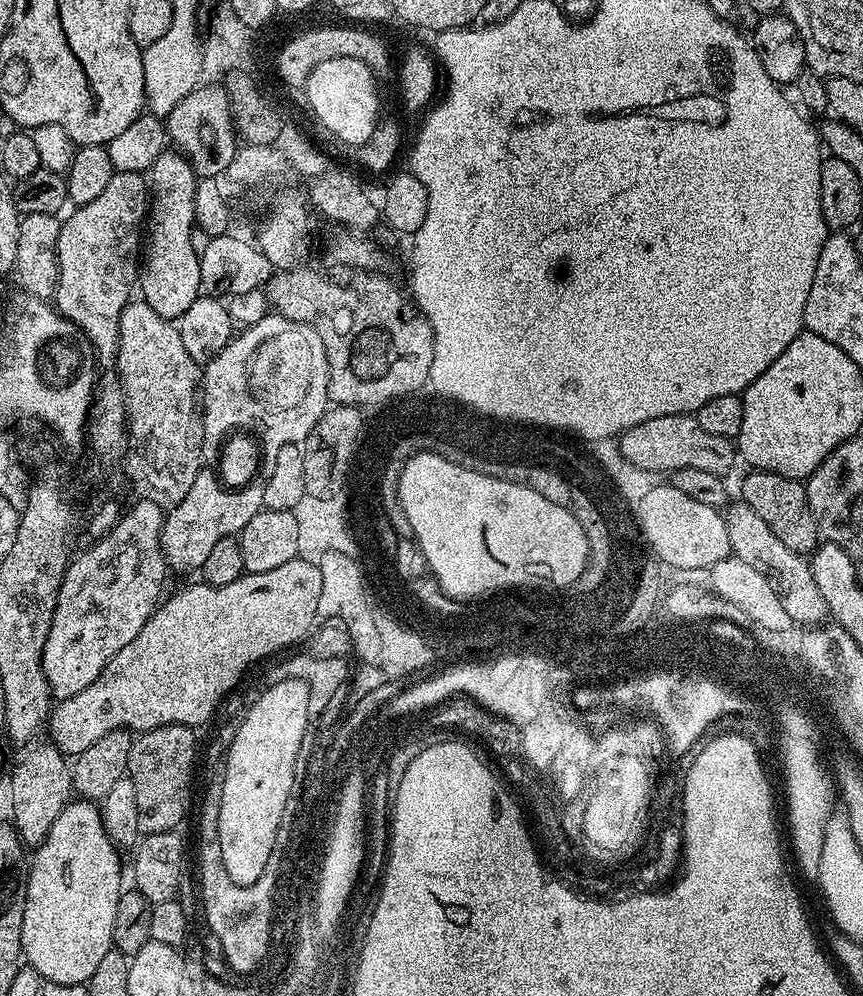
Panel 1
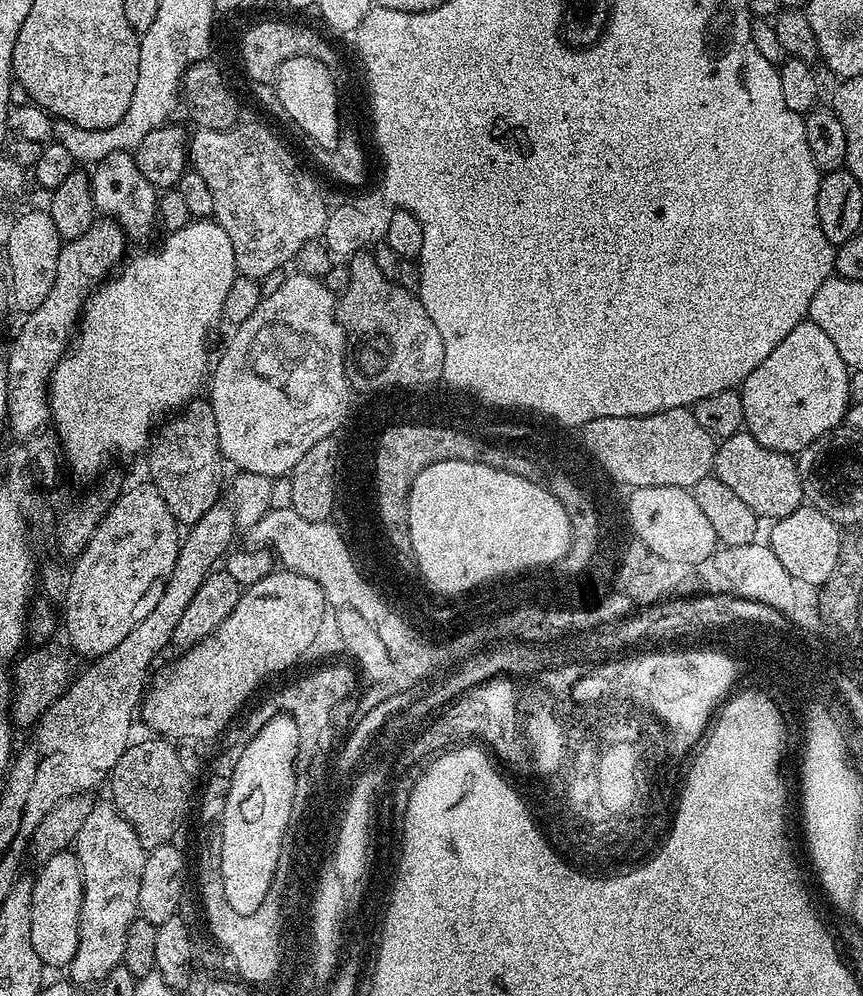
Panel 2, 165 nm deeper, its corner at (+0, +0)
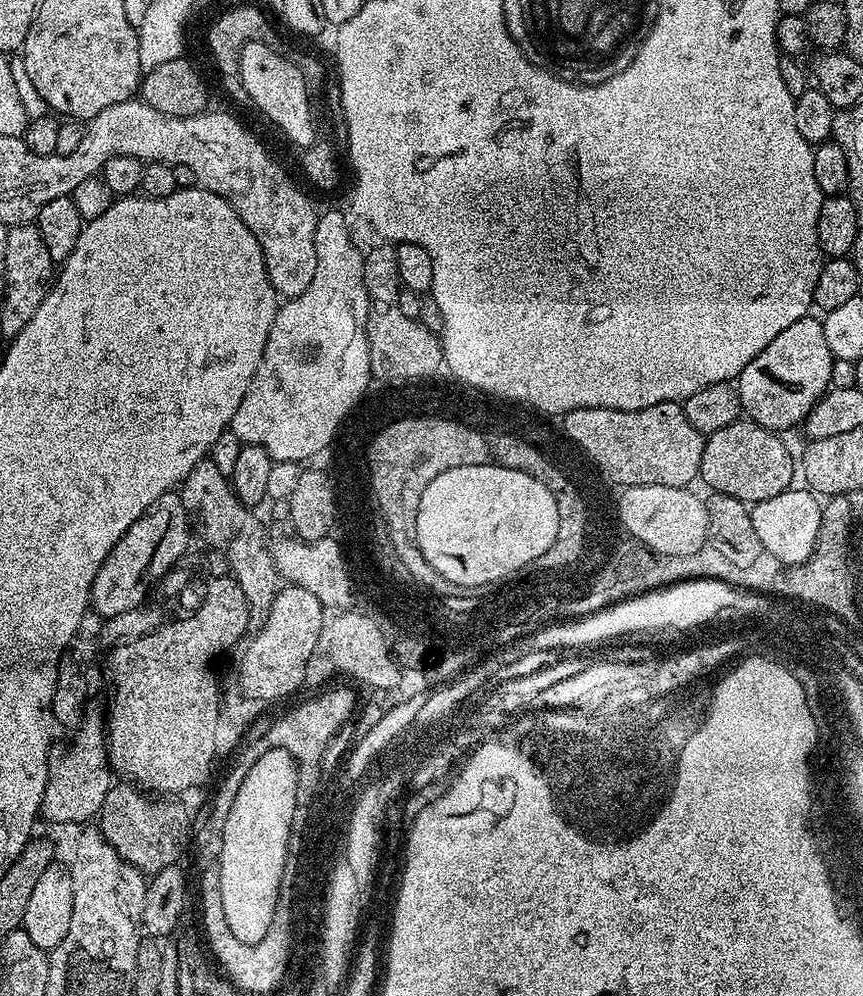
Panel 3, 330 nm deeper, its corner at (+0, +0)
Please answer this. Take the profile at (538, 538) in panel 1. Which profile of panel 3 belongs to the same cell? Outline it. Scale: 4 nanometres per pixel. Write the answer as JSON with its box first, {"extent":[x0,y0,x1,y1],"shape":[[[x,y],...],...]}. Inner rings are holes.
{"extent":[419,462,558,590],"shape":[[[487,462],[482,465],[462,466],[453,469],[444,475],[440,480],[430,482],[428,488],[428,496],[422,497],[422,506],[419,507],[420,515],[420,545],[422,551],[428,552],[428,560],[433,560],[436,568],[444,571],[442,576],[453,576],[460,579],[460,584],[471,585],[475,590],[479,590],[484,582],[501,577],[505,581],[509,577],[520,571],[522,566],[526,566],[530,562],[534,562],[534,558],[538,558],[542,554],[546,554],[546,550],[552,548],[554,538],[558,534],[558,507],[555,506],[554,495],[546,488],[542,481],[535,481],[528,474],[520,473],[516,469],[504,468],[495,462]]]}

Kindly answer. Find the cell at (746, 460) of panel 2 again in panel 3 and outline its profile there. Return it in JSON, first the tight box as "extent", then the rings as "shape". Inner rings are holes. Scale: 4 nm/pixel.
{"extent":[699,418,798,506],"shape":[[[747,418],[709,432],[702,450],[699,479],[704,480],[708,490],[730,494],[730,498],[738,498],[749,506],[766,502],[766,498],[774,498],[774,494],[793,487],[792,475],[798,472],[797,465],[792,465],[791,450],[780,440],[783,439],[777,433]]]}

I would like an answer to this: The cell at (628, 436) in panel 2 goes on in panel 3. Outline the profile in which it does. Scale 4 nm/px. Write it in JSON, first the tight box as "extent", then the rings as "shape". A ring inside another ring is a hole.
{"extent":[565,400,706,488],"shape":[[[663,400],[642,410],[579,408],[570,410],[565,415],[568,417],[569,432],[596,460],[600,460],[600,464],[604,464],[604,472],[612,472],[612,476],[616,476],[616,485],[653,484],[688,488],[691,480],[695,481],[700,475],[706,436],[705,433],[694,430],[694,426],[690,426],[690,418],[686,418],[683,403]]]}

